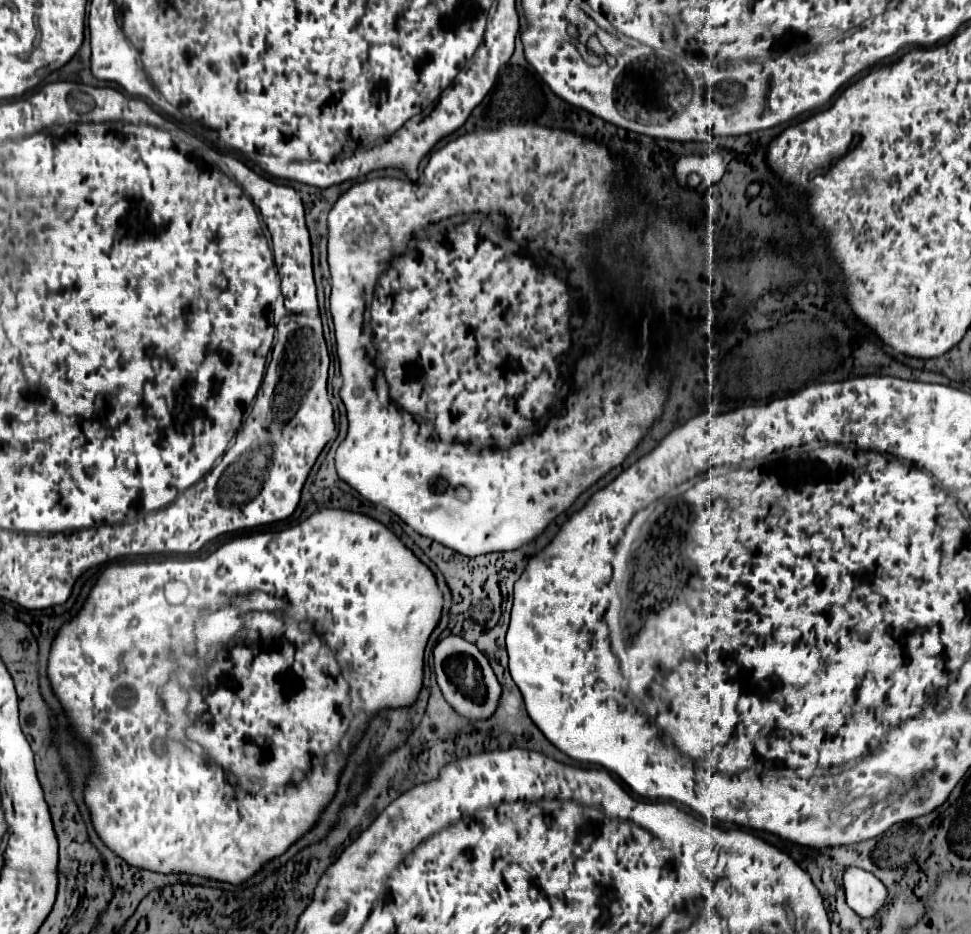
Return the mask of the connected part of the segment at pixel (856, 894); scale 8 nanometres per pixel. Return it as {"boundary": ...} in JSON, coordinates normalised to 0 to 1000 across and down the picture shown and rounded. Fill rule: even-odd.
{"boundary":[[[886,928],[869,930],[869,954],[871,967],[886,982],[900,982],[912,967],[912,950],[904,939]]]}

